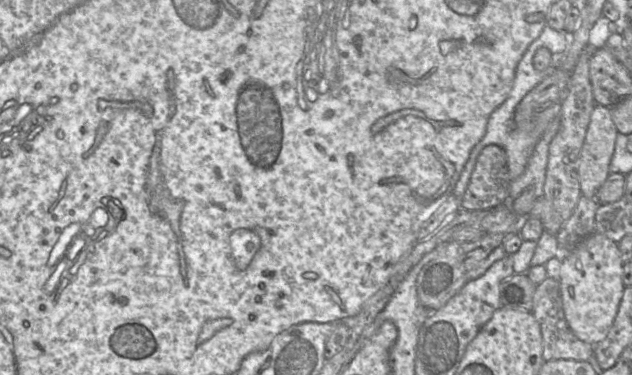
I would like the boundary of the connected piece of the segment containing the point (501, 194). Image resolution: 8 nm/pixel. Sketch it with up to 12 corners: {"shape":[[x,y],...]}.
{"shape":[[504,148],[477,158],[460,206],[483,211],[509,202]]}

